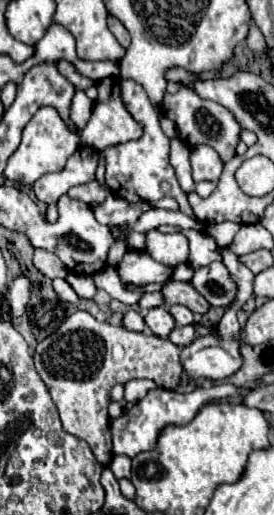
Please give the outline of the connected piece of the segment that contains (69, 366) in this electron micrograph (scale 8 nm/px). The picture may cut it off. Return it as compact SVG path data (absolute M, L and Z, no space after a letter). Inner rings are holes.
M78 310L62 328L38 342L34 366L48 386L48 392L60 412L62 426L68 434L82 438L90 444L96 460L104 466L112 460L112 440L108 422L108 392L114 384L124 384L134 378L150 378L162 388L174 390L180 384L182 364L180 348L168 338L146 336L142 332L124 330L98 322L90 312Z

